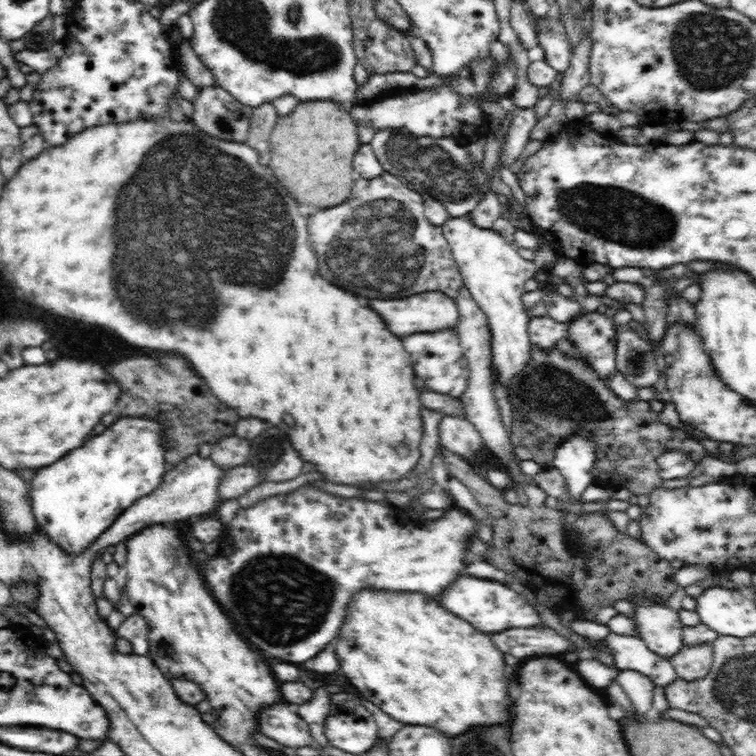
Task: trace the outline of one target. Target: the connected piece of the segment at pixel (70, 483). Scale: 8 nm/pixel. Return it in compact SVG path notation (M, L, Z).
M156 413L152 419L121 415L102 433L88 438L82 446L74 448L52 464L37 469L34 478L30 480L28 494L37 528L42 529L46 537L50 537L58 544L58 548L64 549L70 555L77 555L92 544L126 508L160 486L170 467L164 459L167 451L164 447L166 425L167 419Z

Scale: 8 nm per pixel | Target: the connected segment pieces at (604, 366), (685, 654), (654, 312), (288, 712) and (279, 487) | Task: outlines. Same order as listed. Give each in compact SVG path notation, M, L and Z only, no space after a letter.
M604 309L576 318L568 326L566 339L576 345L580 360L606 381L616 368L616 334L611 313Z
M700 644L700 646L683 646L671 657L671 664L677 676L687 682L704 680L713 664L713 644Z
M626 267L615 268L611 275L618 282L630 280L642 285L644 303L641 307L645 312L645 331L648 332L653 350L656 350L668 324L679 320L678 304L672 298L667 298L667 288L663 284L656 283L653 276L644 276L638 268L631 271Z
M276 702L264 710L260 710L257 730L269 739L282 745L290 746L295 750L300 746L317 748L317 742L312 738L309 726L300 715L288 706L286 702Z
M312 470L312 472L302 472L297 477L290 480L274 482L265 481L258 486L253 486L248 490L248 492L242 494L237 498L240 507L245 509L255 505L259 501L263 501L267 497L274 495L281 495L284 493L289 493L298 489L301 482L313 483L316 480L322 480L323 475L317 470Z

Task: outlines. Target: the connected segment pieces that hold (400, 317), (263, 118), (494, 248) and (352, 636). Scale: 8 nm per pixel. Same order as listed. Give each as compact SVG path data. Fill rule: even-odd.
M424 292L418 296L400 298L400 300L372 300L370 306L386 320L388 328L398 336L416 334L416 332L453 330L458 324L458 308L455 300L442 292Z
M270 102L253 108L250 130L248 130L245 143L258 151L259 161L263 166L268 167L271 160L270 136L278 117L276 107Z
M451 217L441 230L450 245L463 284L487 316L491 334L491 367L500 384L510 393L512 385L508 384L512 384L512 380L526 368L532 358L532 343L528 334L531 316L523 304L523 296L526 294L524 282L536 272L548 269L560 255L551 243L545 243L536 250L533 261L526 260L518 253L517 246L508 243L494 230L476 227L472 218Z
M360 589L345 608L345 619L336 639L336 655L350 684L365 699L403 724L430 726L452 738L472 726L510 722L508 708L512 700L504 678L504 654L493 644L490 635L444 609L433 595Z

